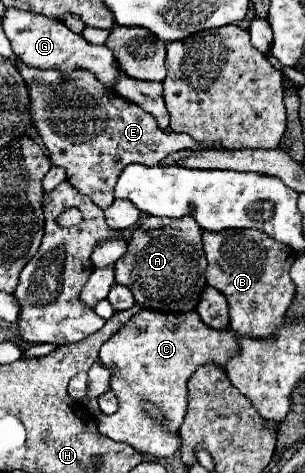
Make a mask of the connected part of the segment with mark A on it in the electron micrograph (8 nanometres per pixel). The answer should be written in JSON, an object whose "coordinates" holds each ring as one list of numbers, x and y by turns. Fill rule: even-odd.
{"coordinates":[[147,216,129,238,125,256,115,264,115,282,127,286,135,302,145,310,187,314,193,312,205,290,207,260,203,254,203,232,195,220,165,220]]}

